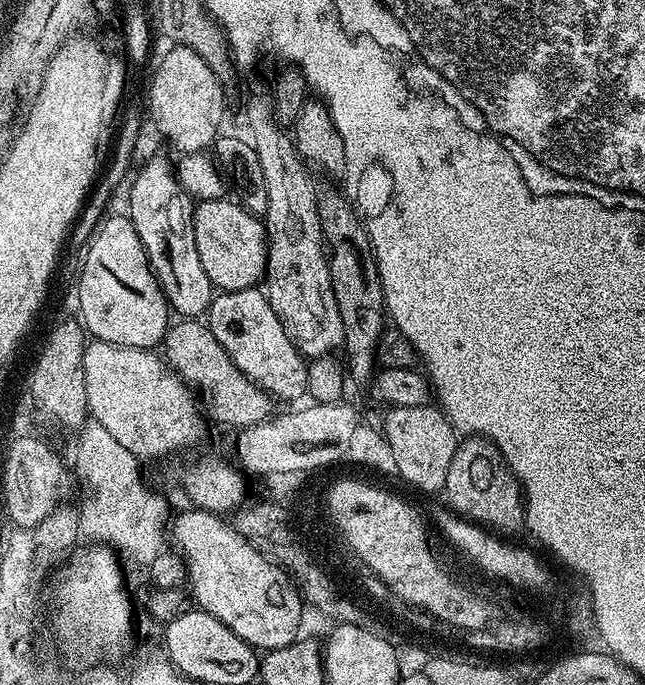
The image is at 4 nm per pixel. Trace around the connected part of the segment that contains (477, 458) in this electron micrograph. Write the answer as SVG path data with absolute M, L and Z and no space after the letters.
M464 438L457 443L442 492L448 495L446 504L453 512L489 530L508 534L504 532L516 532L525 527L520 481L509 470L496 445L487 438Z

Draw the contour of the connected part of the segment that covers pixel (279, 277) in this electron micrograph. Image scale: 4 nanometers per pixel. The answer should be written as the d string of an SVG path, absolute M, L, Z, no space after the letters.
M326 244L268 246L264 293L287 336L307 359L329 355L343 347L342 316L332 288Z

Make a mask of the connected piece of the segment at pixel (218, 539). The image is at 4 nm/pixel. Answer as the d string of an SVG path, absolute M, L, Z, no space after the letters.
M191 511L180 512L177 516L175 513L170 524L170 540L171 543L172 540L176 543L173 544L175 551L184 557L186 584L195 607L202 609L203 612L209 612L214 618L218 618L218 622L230 626L230 630L234 630L238 638L242 638L257 650L271 650L291 644L301 635L300 615L306 609L302 603L300 589L294 583L293 577L279 563L264 556L233 528L231 523L222 519L217 513Z

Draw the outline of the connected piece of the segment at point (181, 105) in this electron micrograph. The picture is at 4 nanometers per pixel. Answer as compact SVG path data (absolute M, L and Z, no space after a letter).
M172 46L169 52L160 60L156 73L152 76L152 85L148 88L148 108L152 111L152 120L156 128L168 139L172 148L179 150L208 150L212 141L221 131L220 123L224 120L224 98L226 91L215 77L215 71L188 47Z

